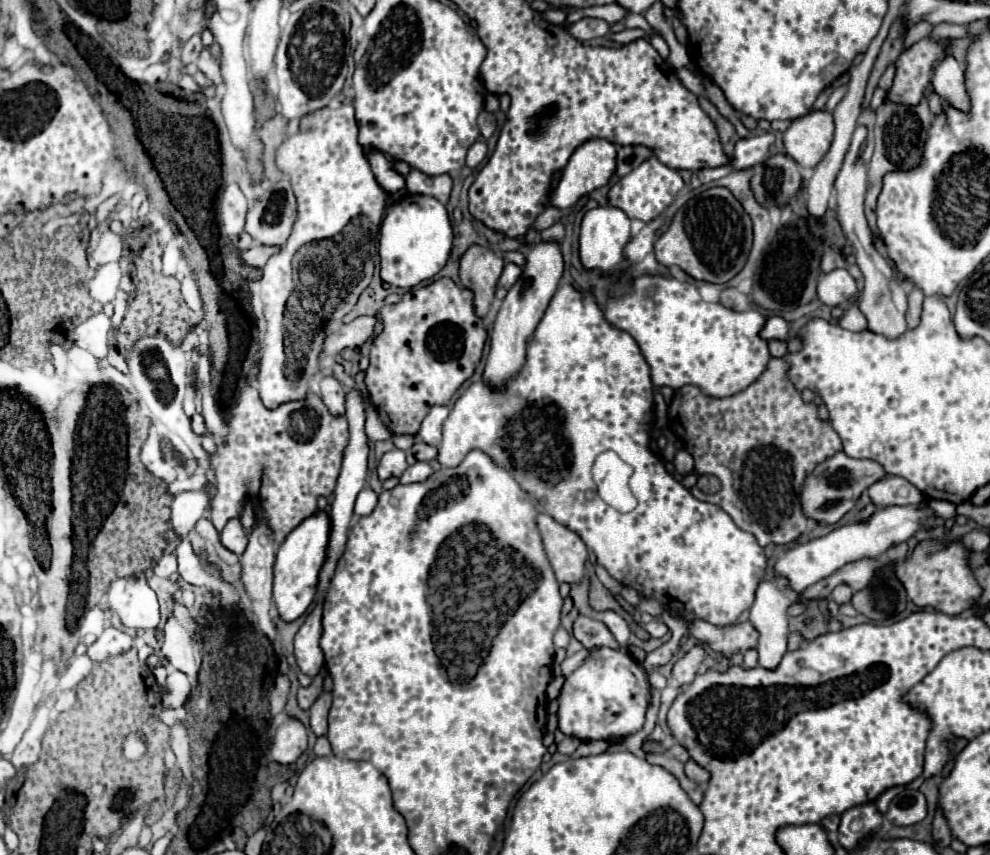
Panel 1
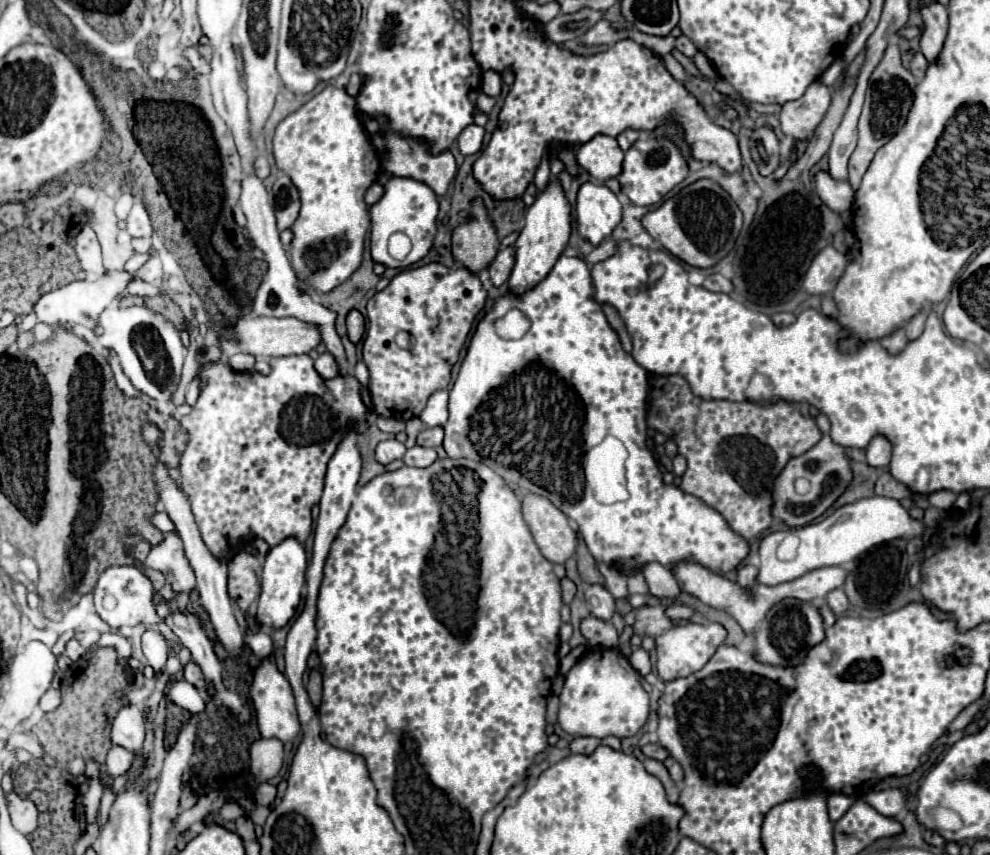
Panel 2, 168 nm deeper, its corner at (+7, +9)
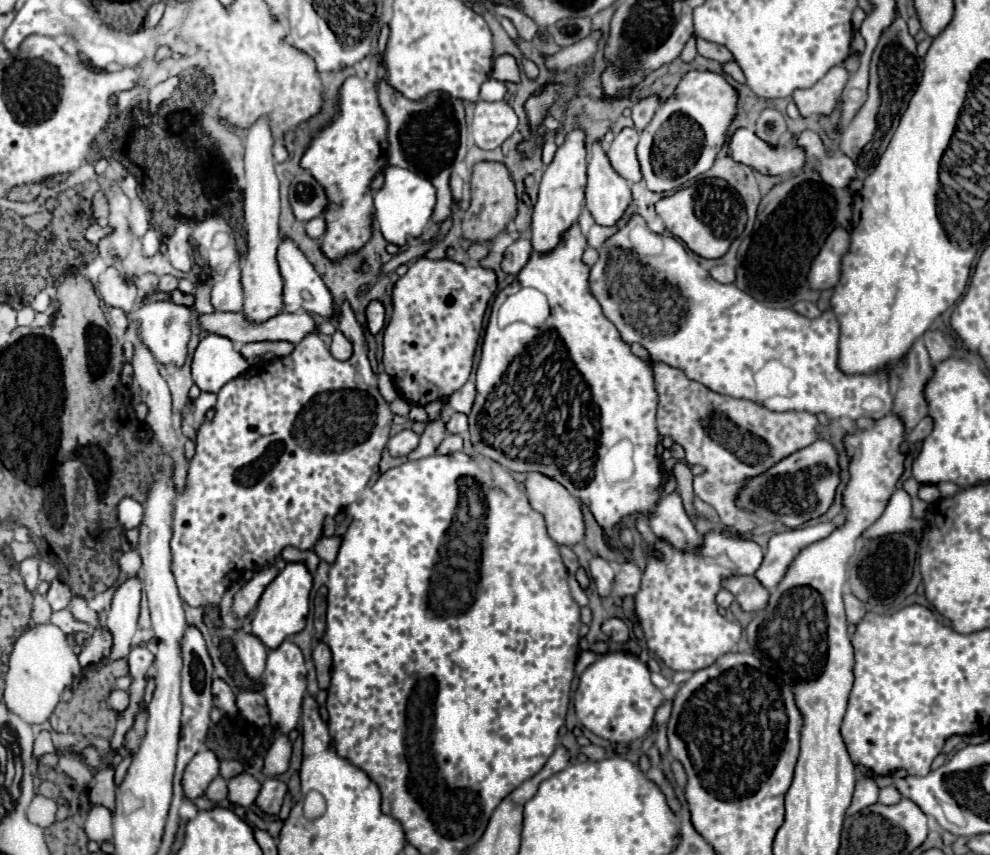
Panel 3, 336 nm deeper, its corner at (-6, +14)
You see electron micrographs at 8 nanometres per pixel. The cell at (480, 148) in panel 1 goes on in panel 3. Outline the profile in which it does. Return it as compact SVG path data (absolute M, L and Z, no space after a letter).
M478 102L472 120L472 138L478 148L498 148L518 126L518 118L510 104L500 102Z

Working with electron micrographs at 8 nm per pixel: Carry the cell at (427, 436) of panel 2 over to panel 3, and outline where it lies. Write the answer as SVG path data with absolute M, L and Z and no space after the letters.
M458 412L452 414L448 418L446 428L448 428L448 434L462 434L462 432L466 432L468 430L468 418L466 418L466 414L458 414Z

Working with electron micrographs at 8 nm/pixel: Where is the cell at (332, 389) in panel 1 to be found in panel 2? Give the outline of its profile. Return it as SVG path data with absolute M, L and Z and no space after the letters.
M325 351L325 353L321 353L321 355L317 357L315 369L317 369L317 373L319 373L321 377L325 377L325 379L331 379L331 377L335 377L335 375L339 373L339 365L337 365L335 357L333 357L329 351Z

